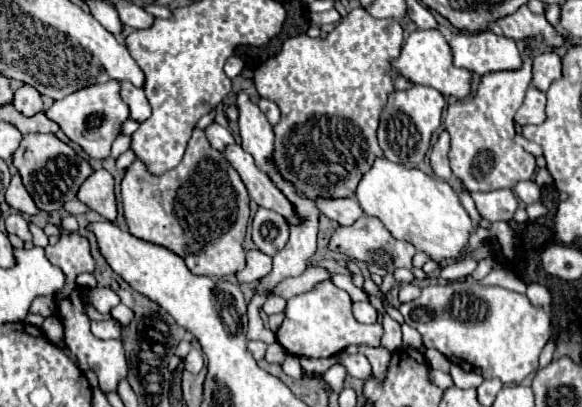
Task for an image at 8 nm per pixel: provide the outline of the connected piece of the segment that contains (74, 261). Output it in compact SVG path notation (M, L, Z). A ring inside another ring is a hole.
M66 233L60 237L60 241L56 245L48 245L46 257L50 263L58 265L66 275L66 285L56 297L56 303L60 307L62 303L68 303L72 293L78 289L78 285L74 281L76 275L84 273L84 271L90 271L90 273L94 271L94 259L90 255L88 241L84 237L80 237L78 233Z

